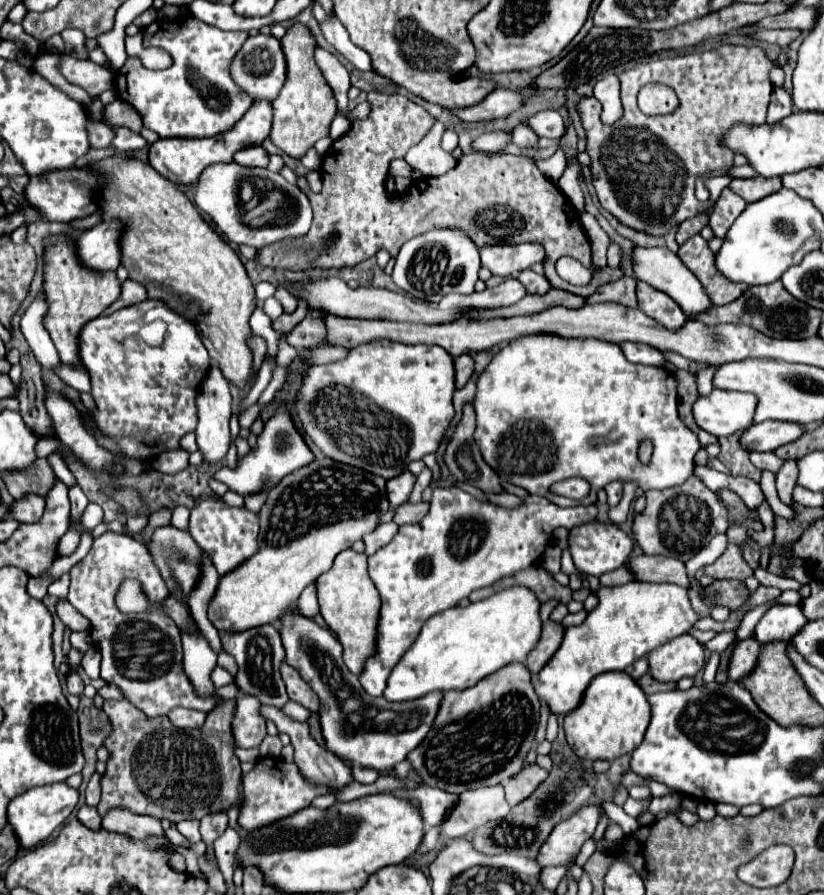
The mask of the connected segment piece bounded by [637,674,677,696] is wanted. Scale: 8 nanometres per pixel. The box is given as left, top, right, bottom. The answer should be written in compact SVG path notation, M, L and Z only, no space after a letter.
M645 674L645 676L641 676L639 680L639 686L645 690L645 694L649 696L649 694L655 694L655 692L667 692L667 690L673 690L675 686L677 686L677 682L657 682L653 676L649 676L649 674Z

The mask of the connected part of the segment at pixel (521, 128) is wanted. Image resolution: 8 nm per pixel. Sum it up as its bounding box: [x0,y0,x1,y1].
[511,122,537,148]

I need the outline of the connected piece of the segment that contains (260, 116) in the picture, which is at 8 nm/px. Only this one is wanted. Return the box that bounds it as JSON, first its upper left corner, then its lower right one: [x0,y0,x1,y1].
[149,102,271,184]

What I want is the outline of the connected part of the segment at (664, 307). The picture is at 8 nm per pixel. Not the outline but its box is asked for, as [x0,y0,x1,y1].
[637,282,687,330]

